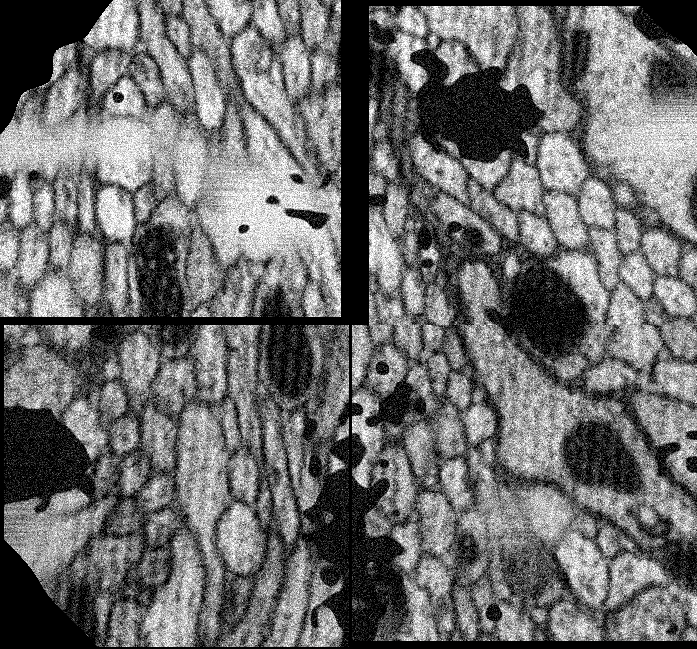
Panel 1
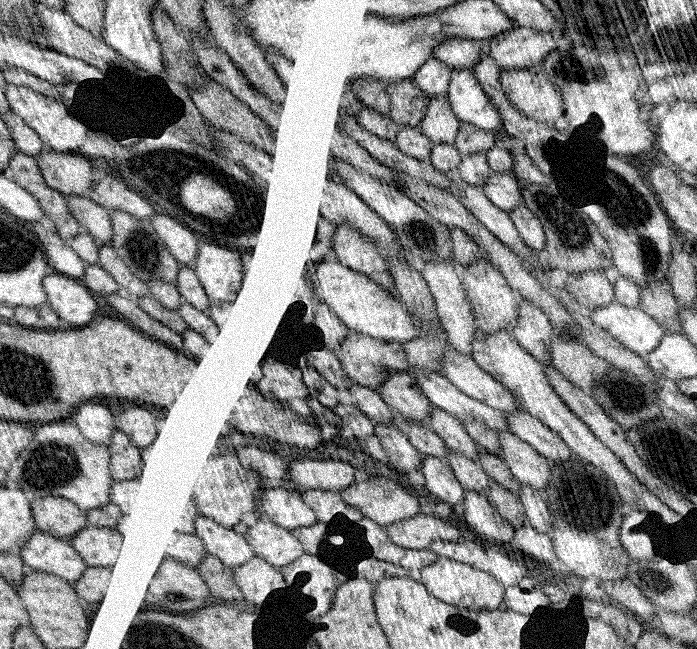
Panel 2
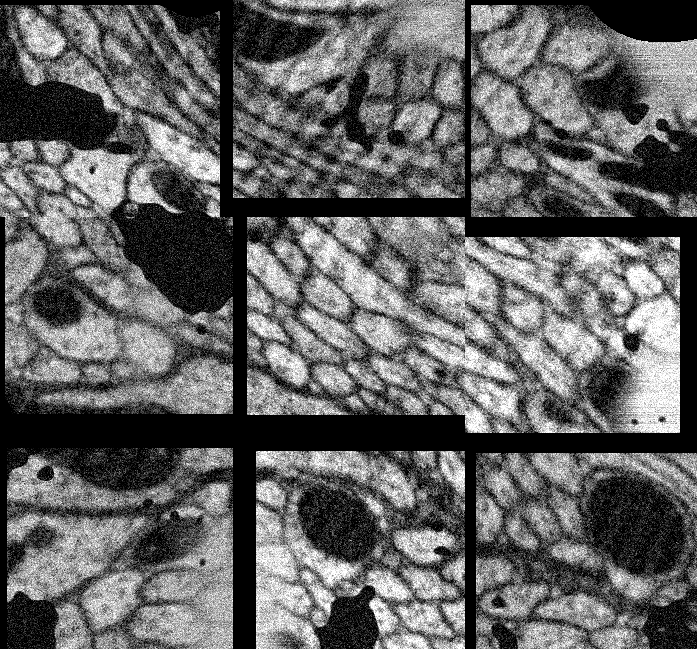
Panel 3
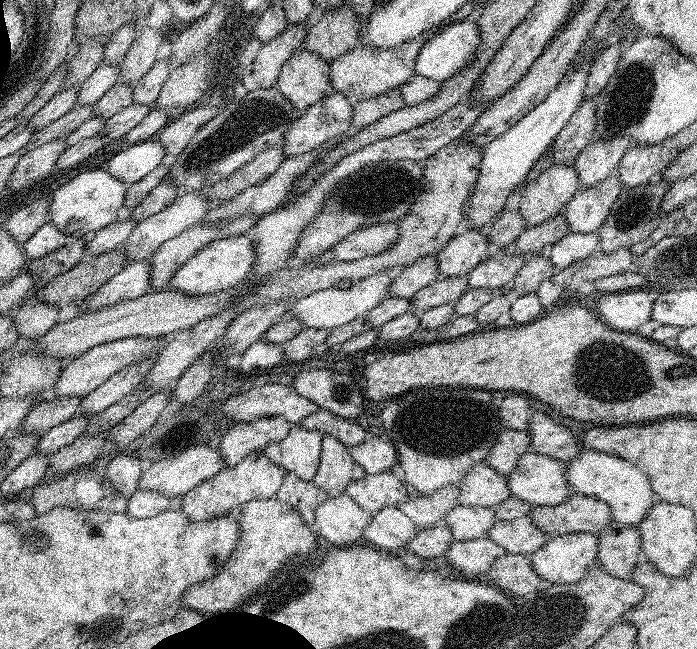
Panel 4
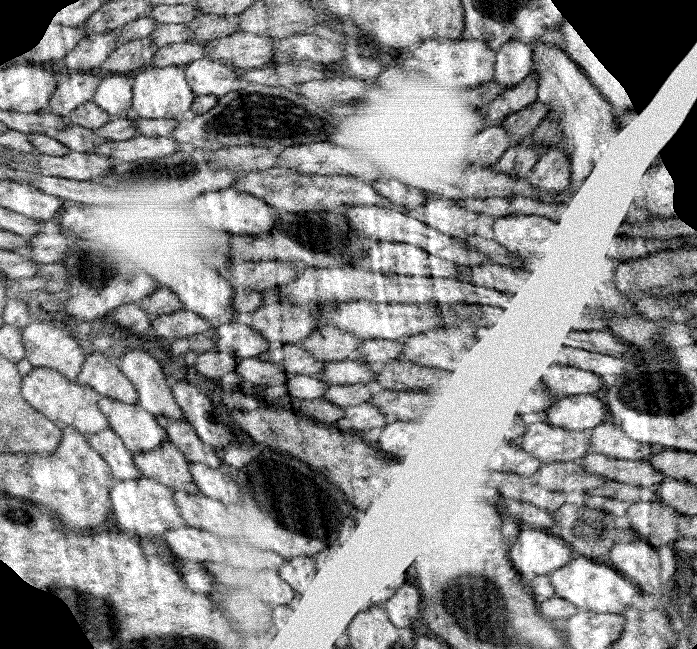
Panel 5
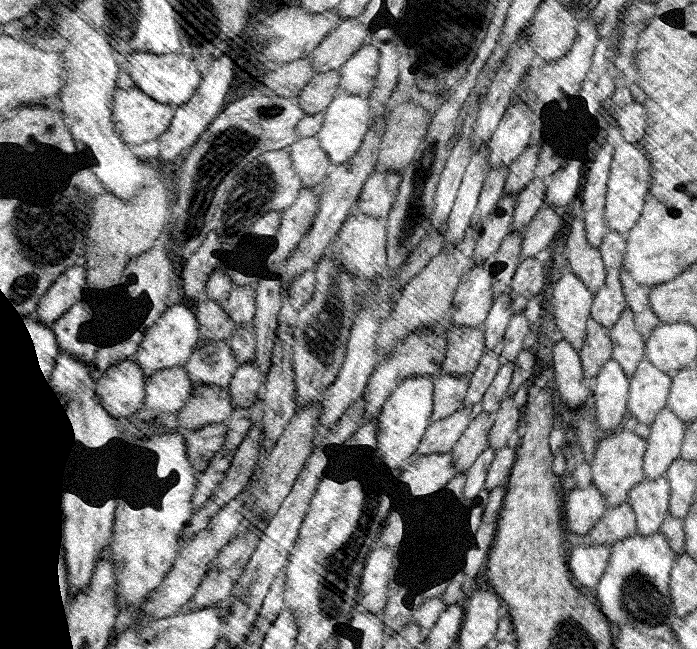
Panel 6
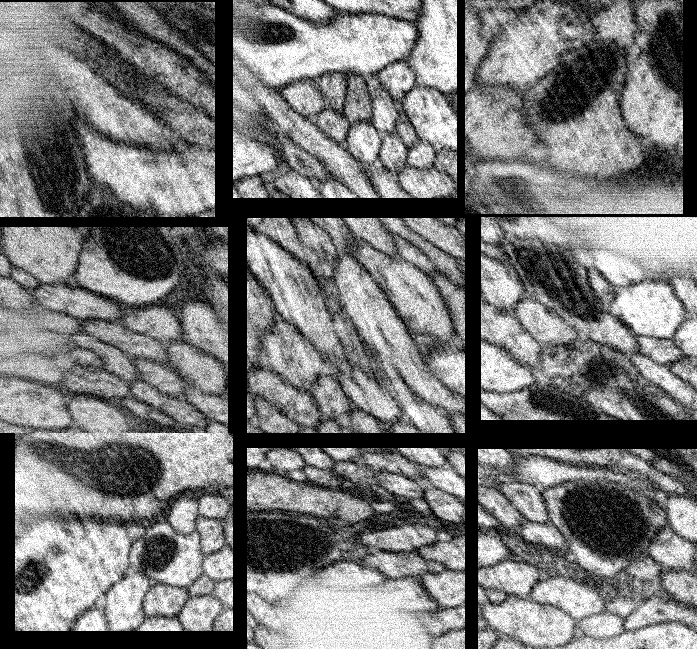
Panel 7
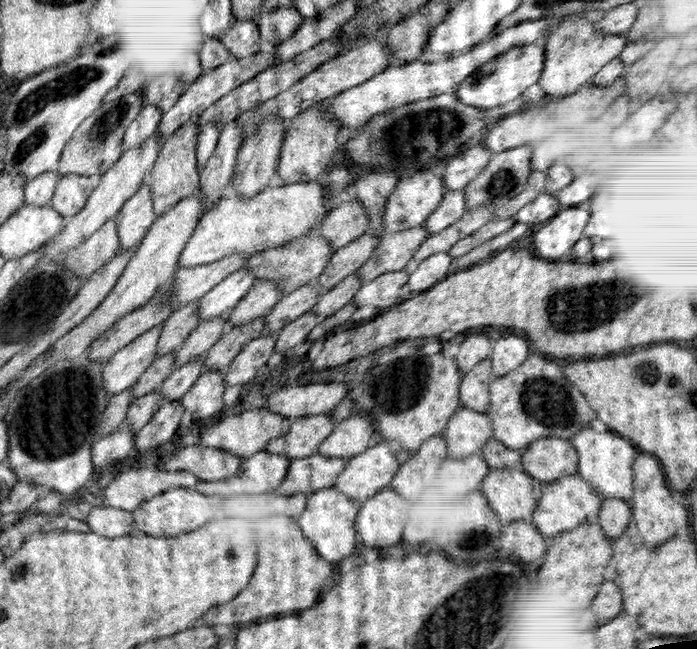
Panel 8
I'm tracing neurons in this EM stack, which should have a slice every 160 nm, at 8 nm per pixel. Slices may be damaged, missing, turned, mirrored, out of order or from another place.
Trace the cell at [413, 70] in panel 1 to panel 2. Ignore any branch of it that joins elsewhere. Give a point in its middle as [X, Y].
[508, 571]

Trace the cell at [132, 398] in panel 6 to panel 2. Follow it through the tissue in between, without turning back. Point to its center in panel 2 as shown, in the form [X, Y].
[464, 53]

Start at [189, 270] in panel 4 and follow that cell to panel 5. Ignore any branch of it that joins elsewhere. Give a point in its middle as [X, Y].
[228, 210]

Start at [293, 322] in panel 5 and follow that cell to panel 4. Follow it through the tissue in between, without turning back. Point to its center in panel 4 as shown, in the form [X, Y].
[413, 278]

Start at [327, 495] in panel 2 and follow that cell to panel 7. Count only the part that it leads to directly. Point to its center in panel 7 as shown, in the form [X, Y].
[399, 564]

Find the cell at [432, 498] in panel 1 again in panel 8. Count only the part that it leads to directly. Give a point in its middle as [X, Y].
[451, 209]

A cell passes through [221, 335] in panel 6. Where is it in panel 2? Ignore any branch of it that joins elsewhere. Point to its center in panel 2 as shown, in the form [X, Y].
[470, 140]

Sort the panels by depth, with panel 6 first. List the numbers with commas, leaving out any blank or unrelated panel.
6, 2, 8, 3, 7, 5, 1, 4

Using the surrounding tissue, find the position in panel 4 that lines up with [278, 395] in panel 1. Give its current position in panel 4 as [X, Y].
[390, 171]

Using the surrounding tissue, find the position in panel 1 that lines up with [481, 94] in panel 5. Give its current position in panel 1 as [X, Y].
[122, 468]

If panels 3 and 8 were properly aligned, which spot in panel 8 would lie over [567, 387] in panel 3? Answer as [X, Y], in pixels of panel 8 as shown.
[103, 278]

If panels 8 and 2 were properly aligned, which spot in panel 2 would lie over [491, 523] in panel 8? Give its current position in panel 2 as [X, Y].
[166, 581]

